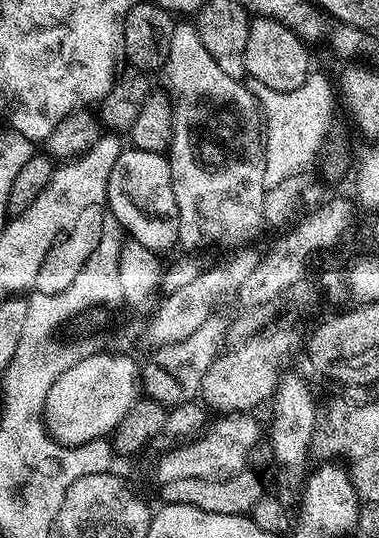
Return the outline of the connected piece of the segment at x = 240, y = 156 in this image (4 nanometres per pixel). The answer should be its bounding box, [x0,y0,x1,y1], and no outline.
[159,24,267,251]

